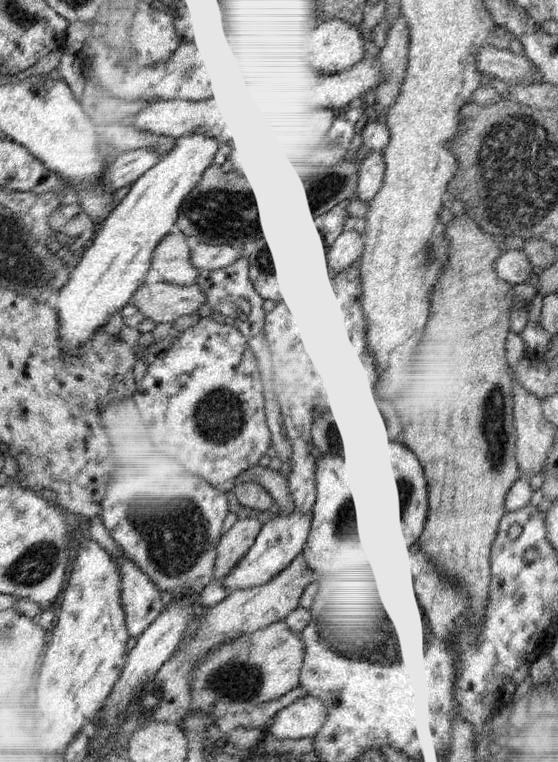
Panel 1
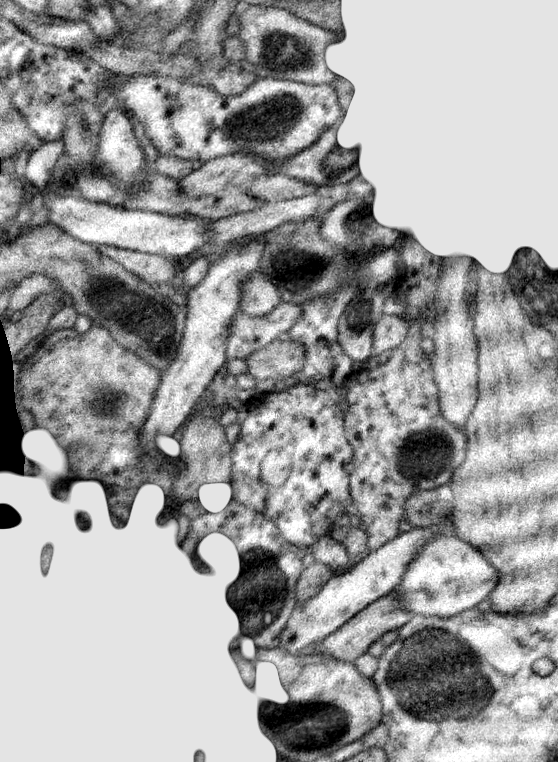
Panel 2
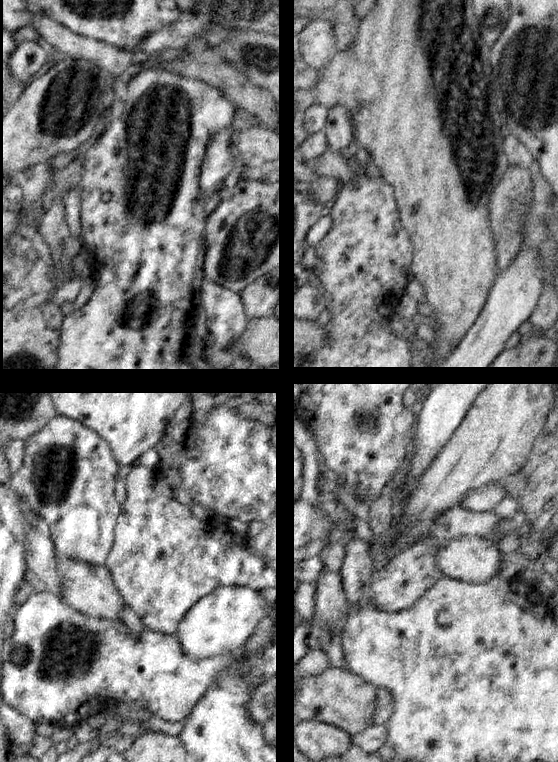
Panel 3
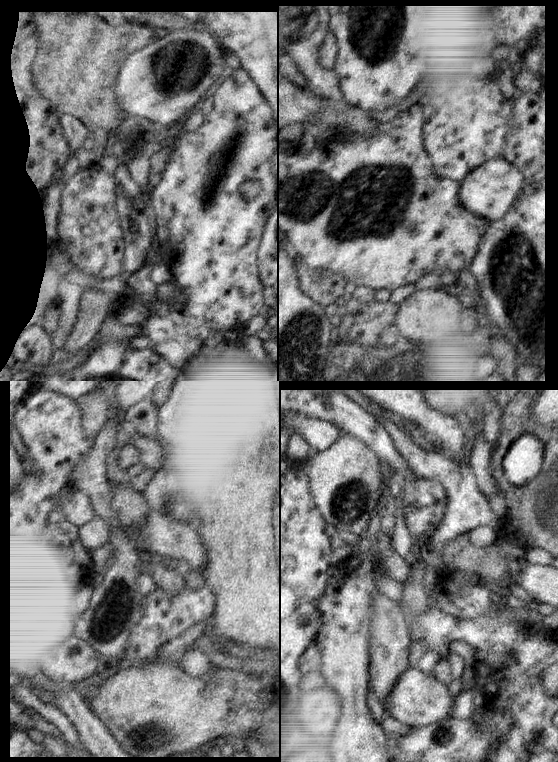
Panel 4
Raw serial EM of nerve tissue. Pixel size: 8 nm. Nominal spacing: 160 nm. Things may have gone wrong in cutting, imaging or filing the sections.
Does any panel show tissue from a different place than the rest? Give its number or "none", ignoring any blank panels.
none

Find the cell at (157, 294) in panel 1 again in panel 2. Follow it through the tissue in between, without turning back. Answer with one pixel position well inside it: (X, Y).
(275, 362)

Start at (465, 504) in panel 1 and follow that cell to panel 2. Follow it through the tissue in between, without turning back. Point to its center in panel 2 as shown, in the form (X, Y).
(513, 508)

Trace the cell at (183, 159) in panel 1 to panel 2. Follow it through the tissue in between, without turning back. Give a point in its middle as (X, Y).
(211, 303)

